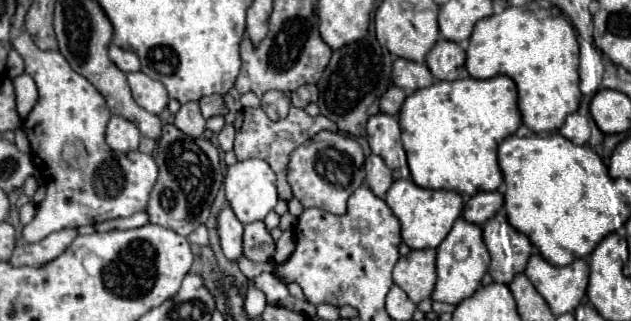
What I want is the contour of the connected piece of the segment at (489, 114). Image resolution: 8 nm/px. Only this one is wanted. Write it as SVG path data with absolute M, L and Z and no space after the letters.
M498 75L486 81L480 79L458 79L458 81L436 81L432 87L414 91L406 97L398 115L402 129L402 143L408 155L408 167L412 181L424 189L448 189L460 195L474 195L480 191L496 191L502 183L502 171L498 167L496 149L498 143L516 133L522 125L518 111L516 83Z

